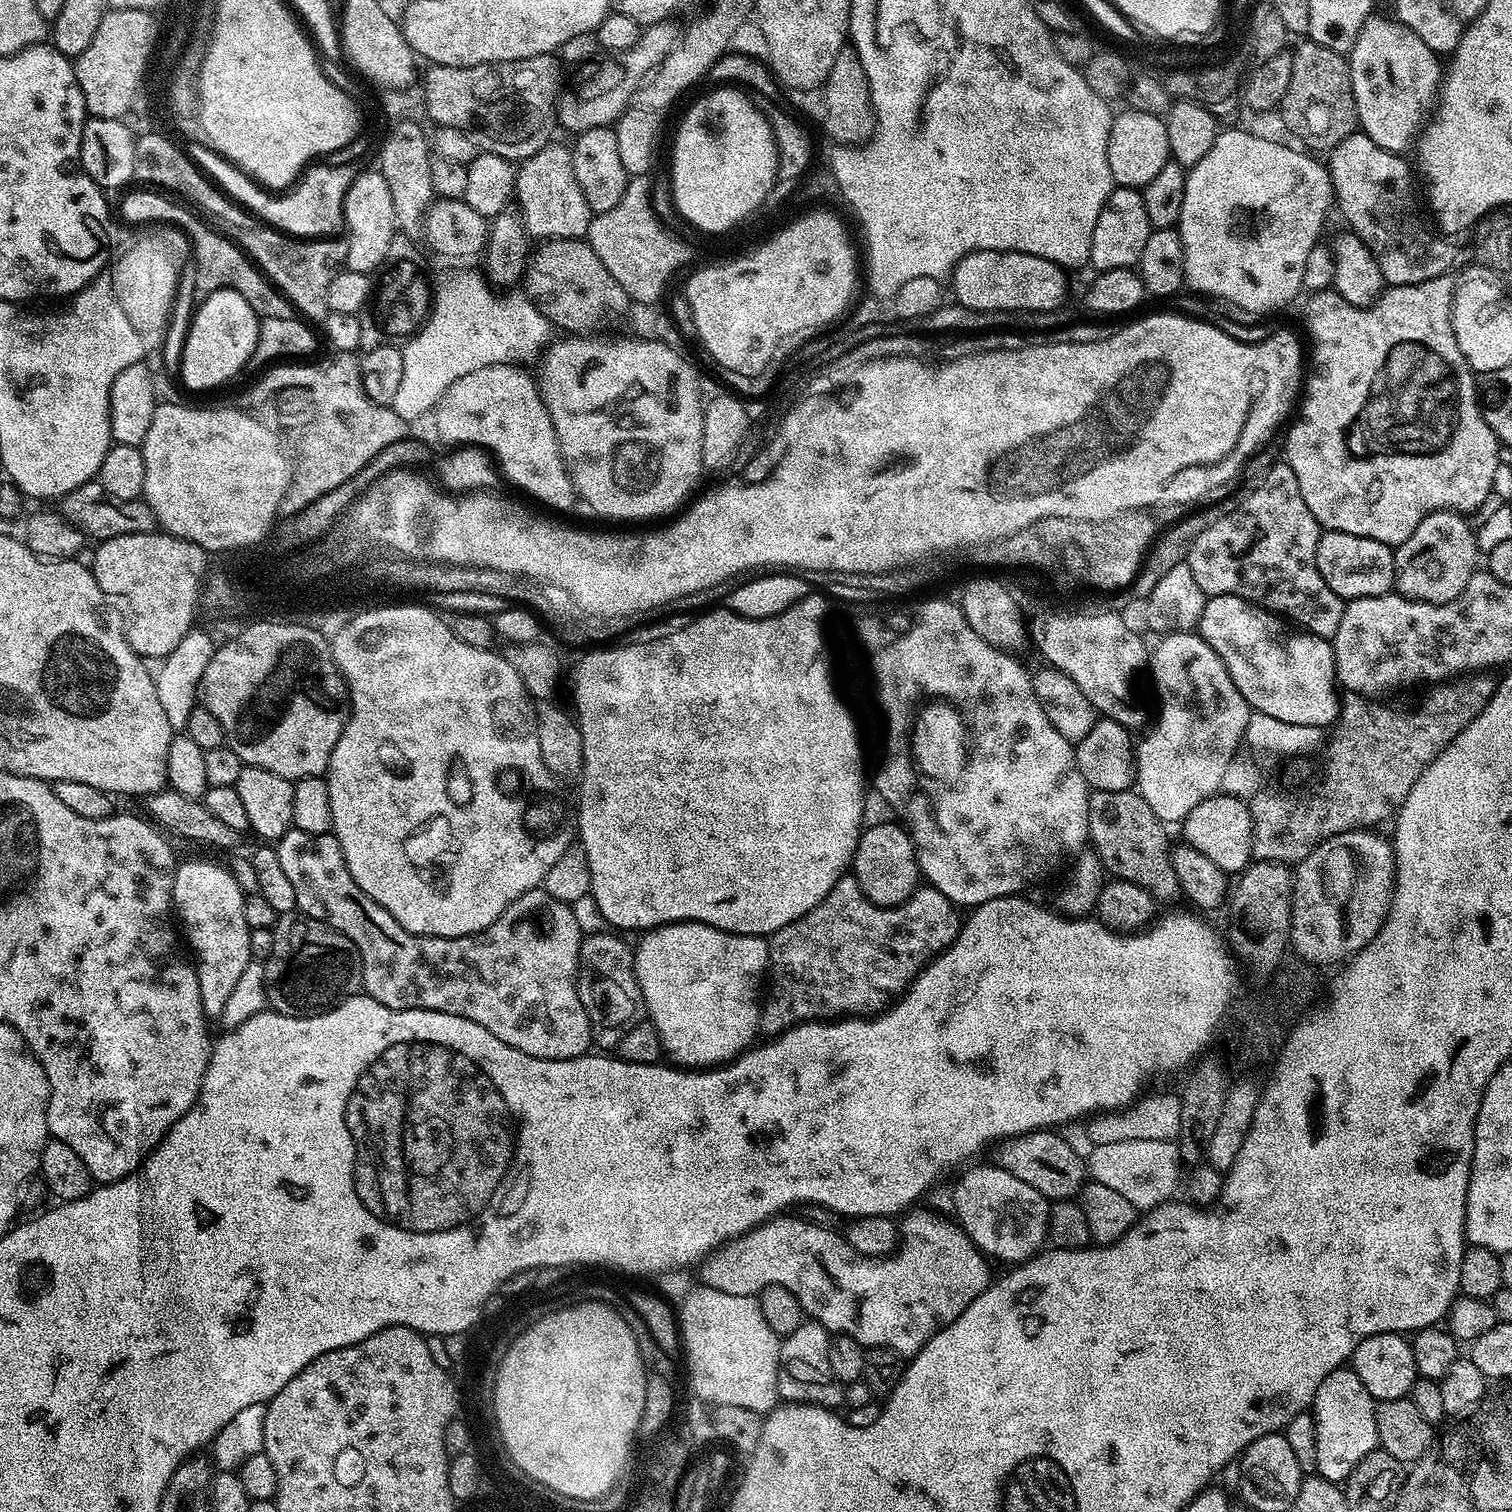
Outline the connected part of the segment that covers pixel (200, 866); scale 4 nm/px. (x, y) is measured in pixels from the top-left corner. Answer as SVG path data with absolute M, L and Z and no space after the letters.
M192 862L181 863L176 869L172 907L183 939L184 936L188 939L196 955L196 977L202 994L204 1015L209 1018L220 1016L222 1006L226 1004L226 998L230 998L238 978L242 978L246 966L254 960L250 950L252 929L246 922L244 898L245 893L239 888L239 883L225 867L222 869L214 864Z

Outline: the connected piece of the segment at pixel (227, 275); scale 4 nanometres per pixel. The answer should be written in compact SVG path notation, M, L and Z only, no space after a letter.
M132 192L124 201L120 204L120 212L129 220L132 224L138 224L137 226L144 226L149 223L148 220L148 208L156 216L164 216L162 218L165 225L176 225L184 230L190 237L191 251L194 253L194 264L196 262L196 292L197 297L203 298L209 296L211 292L217 292L223 288L229 288L234 290L238 294L242 294L242 298L246 298L246 302L250 302L250 306L256 312L257 317L260 318L290 318L294 315L294 305L267 276L264 275L263 271L253 263L241 251L241 247L236 242L233 242L227 236L219 236L212 228L207 228L202 221L196 216L191 216L184 208L179 208L176 204L171 204L168 200L163 200L162 197L156 196L148 204L148 196L144 192Z

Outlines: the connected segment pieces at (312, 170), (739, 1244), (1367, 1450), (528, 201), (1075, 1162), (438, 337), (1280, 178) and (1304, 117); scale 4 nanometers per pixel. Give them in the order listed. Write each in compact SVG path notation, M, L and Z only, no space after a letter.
M198 140L191 141L187 145L186 151L193 163L209 179L212 179L229 199L282 234L293 238L326 238L339 233L336 231L339 229L341 231L345 225L344 200L356 177L349 171L349 163L316 162L309 165L297 181L295 190L285 193L283 195L285 197L280 198L278 196L281 195L269 192L261 185L248 184L238 174L238 168L234 162L225 159L207 143Z
M909 1211L899 1221L898 1247L894 1255L883 1258L864 1256L849 1246L841 1233L839 1236L820 1224L788 1216L792 1214L780 1214L751 1228L743 1236L721 1244L699 1265L699 1283L720 1292L721 1297L732 1294L737 1298L756 1296L771 1284L786 1286L786 1290L798 1298L805 1313L818 1321L829 1334L854 1338L868 1350L887 1350L897 1357L911 1358L923 1350L937 1333L954 1323L988 1289L993 1279L988 1269L989 1257L977 1248L959 1224L936 1212L916 1211Z
M1351 1367L1334 1370L1318 1386L1318 1394L1312 1399L1310 1411L1316 1427L1316 1472L1322 1478L1337 1482L1347 1481L1362 1458L1377 1451L1380 1439L1376 1429L1377 1401L1362 1386L1362 1378Z
M549 142L538 154L528 157L516 173L516 191L525 214L529 237L554 240L578 240L588 235L594 213L586 202L586 194L574 176L571 147Z
M1052 1130L1025 1132L1022 1136L1009 1136L999 1145L996 1152L995 1167L1022 1178L1022 1182L1034 1186L1049 1202L1071 1200L1079 1193L1086 1182L1086 1164L1066 1141L1055 1136Z
M456 272L440 289L436 288L431 311L423 327L403 345L402 383L390 405L403 420L415 422L419 416L424 416L427 412L429 415L435 409L441 394L454 382L458 382L458 378L470 374L470 370L482 370L482 366L495 364L524 366L527 365L527 360L535 361L541 353L540 339L543 338L544 331L549 331L548 319L519 291L509 291L509 296L495 296L492 293L493 285L481 276L476 272Z
M1232 128L1229 132L1221 131L1217 135L1214 146L1210 146L1210 154L1202 158L1195 168L1187 173L1188 181L1184 191L1184 201L1182 202L1182 214L1178 231L1182 238L1184 247L1184 283L1190 289L1201 292L1204 296L1217 296L1220 300L1225 300L1228 304L1233 304L1236 308L1241 308L1244 312L1253 312L1256 316L1264 316L1267 312L1276 312L1279 308L1284 308L1300 292L1300 287L1304 284L1304 271L1308 268L1308 259L1312 256L1312 247L1316 244L1316 238L1320 232L1324 215L1334 204L1332 195L1332 183L1328 177L1328 169L1323 163L1311 160L1308 156L1303 156L1300 152L1295 152L1292 148L1283 148L1282 143L1275 139L1262 139L1253 135L1251 131L1239 132Z
M1305 39L1303 43L1292 52L1290 86L1279 102L1278 113L1285 129L1302 143L1331 150L1358 128L1348 62L1341 53L1326 50L1326 46L1318 46L1313 40Z

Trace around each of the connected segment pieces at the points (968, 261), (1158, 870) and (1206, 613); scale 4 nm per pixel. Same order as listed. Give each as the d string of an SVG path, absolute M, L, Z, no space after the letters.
M972 252L955 269L955 303L979 312L1055 312L1068 292L1065 269L1025 252Z
M1096 790L1088 797L1088 834L1095 854L1100 858L1105 873L1117 880L1125 880L1149 893L1161 905L1181 899L1178 874L1172 865L1168 848L1168 832L1139 791Z
M1209 596L1205 599L1198 621L1198 635L1215 650L1218 658L1222 658L1234 686L1238 686L1242 698L1246 698L1253 713L1270 720L1286 722L1296 730L1324 728L1340 716L1341 693L1336 678L1336 655L1325 637L1314 636L1307 630L1291 632L1287 626L1276 613L1253 606L1237 596Z

